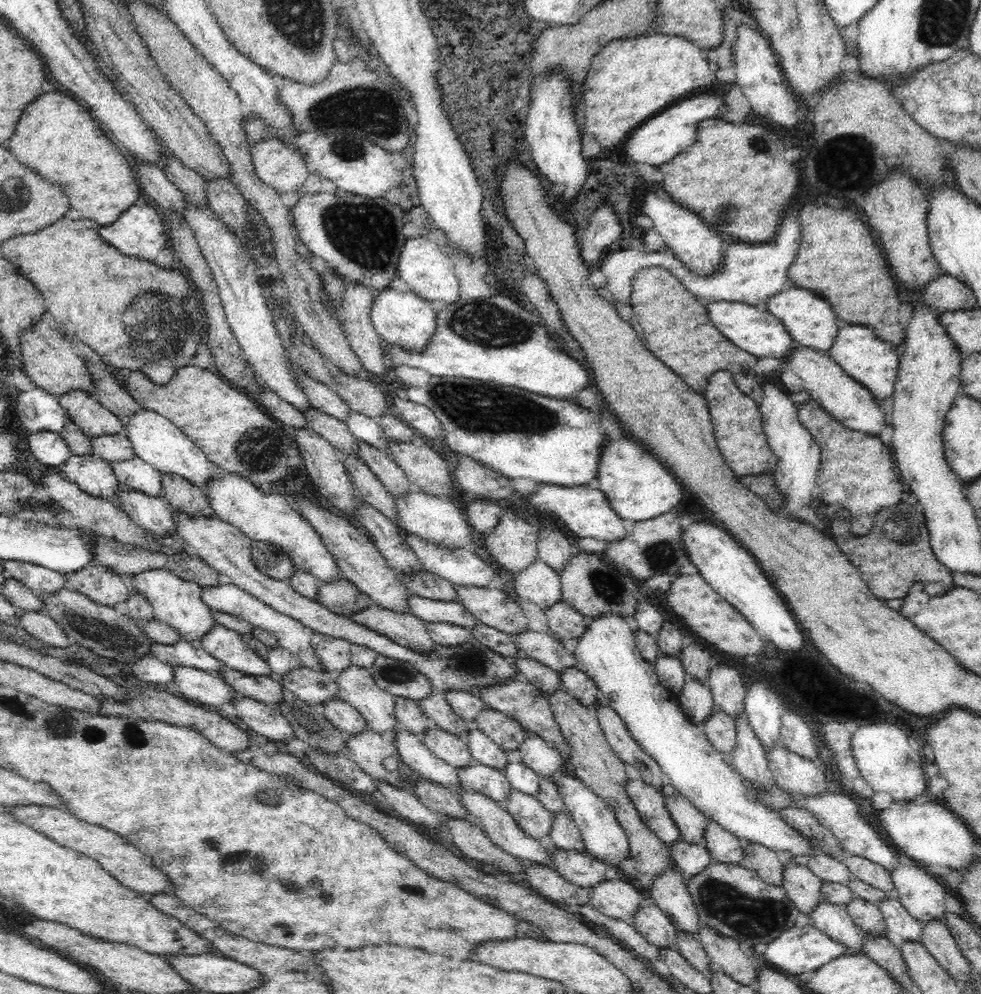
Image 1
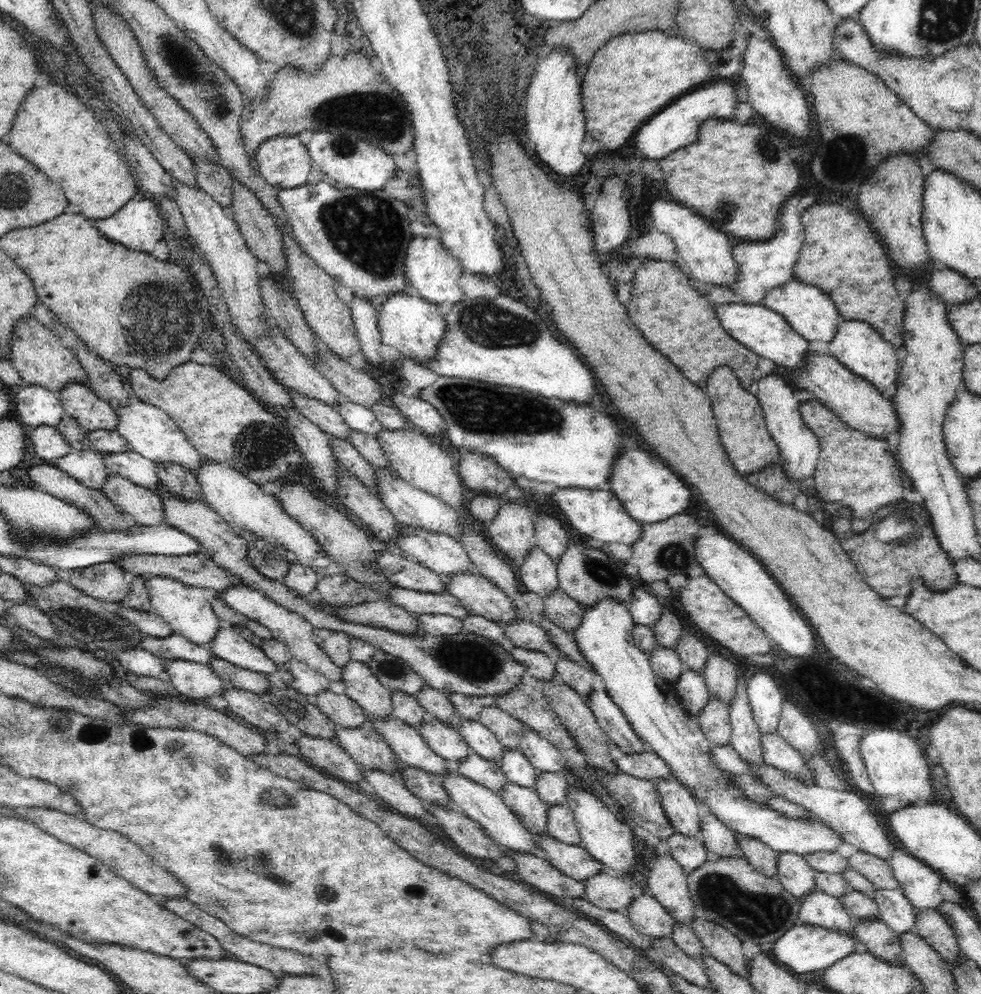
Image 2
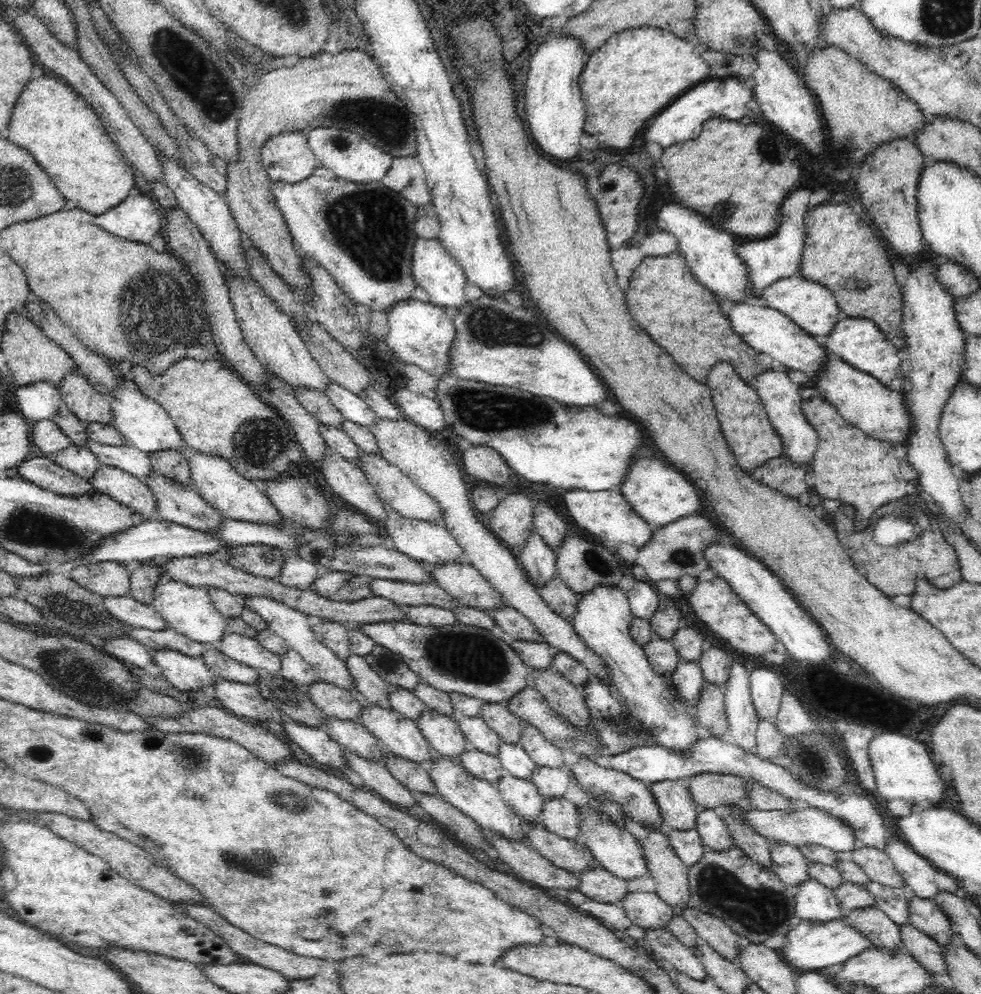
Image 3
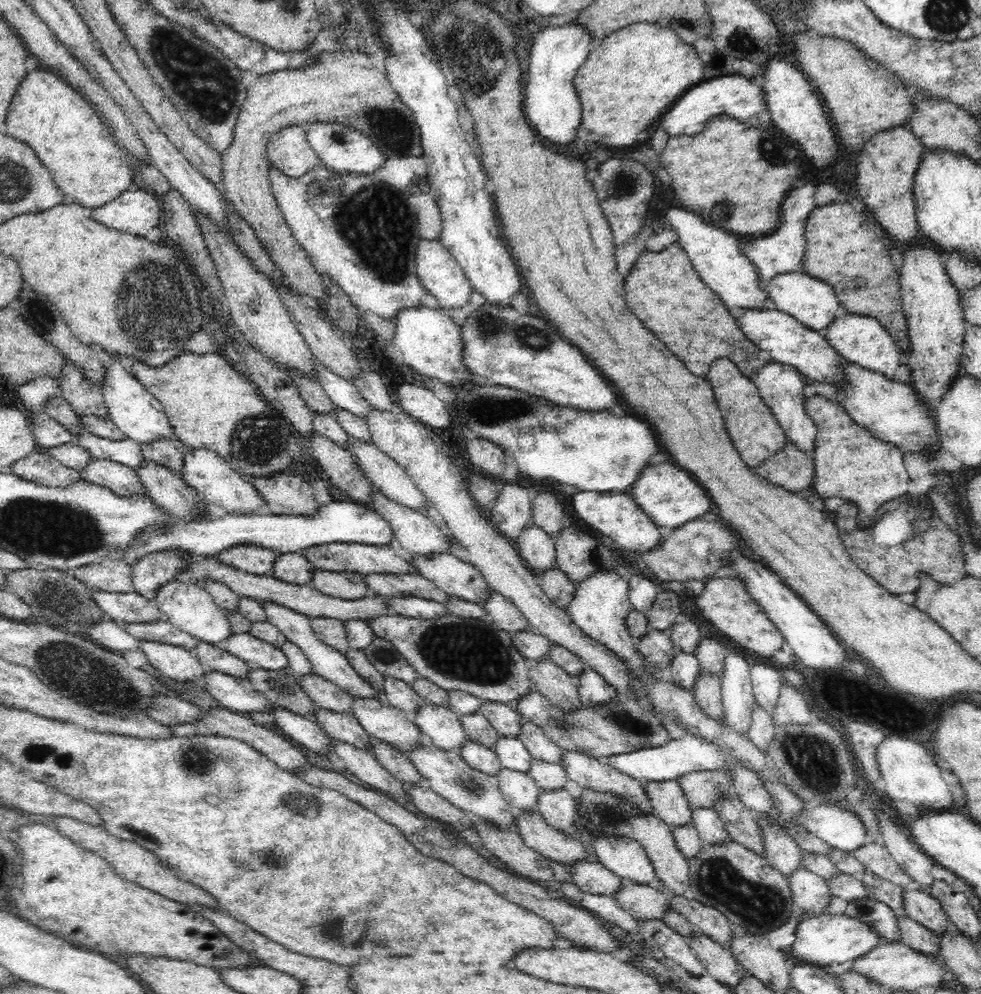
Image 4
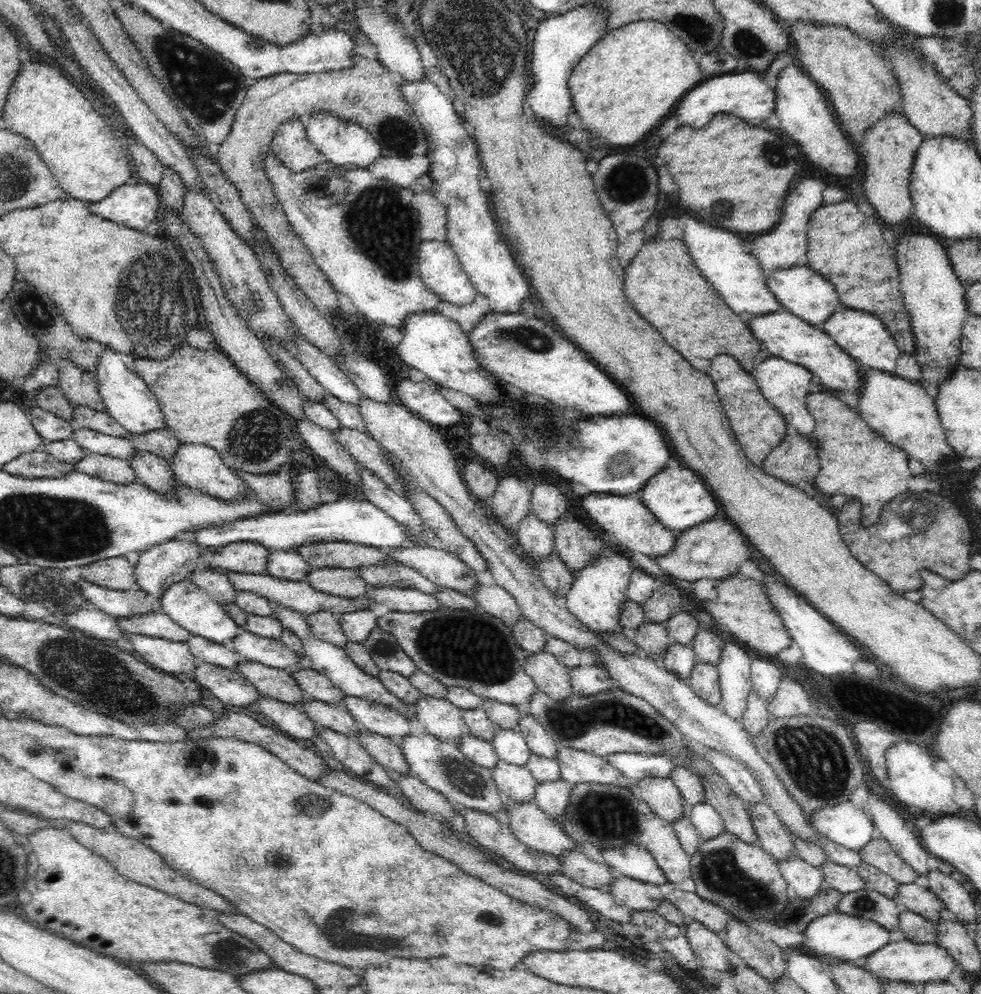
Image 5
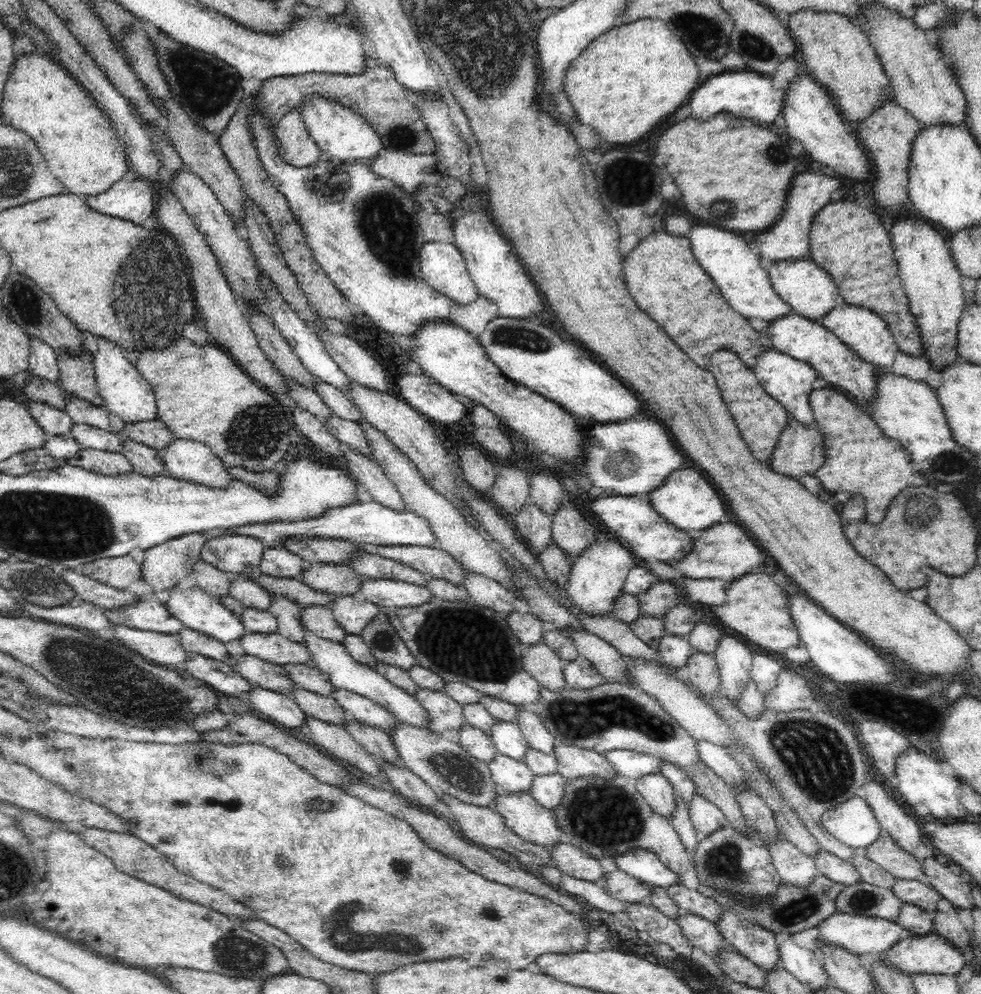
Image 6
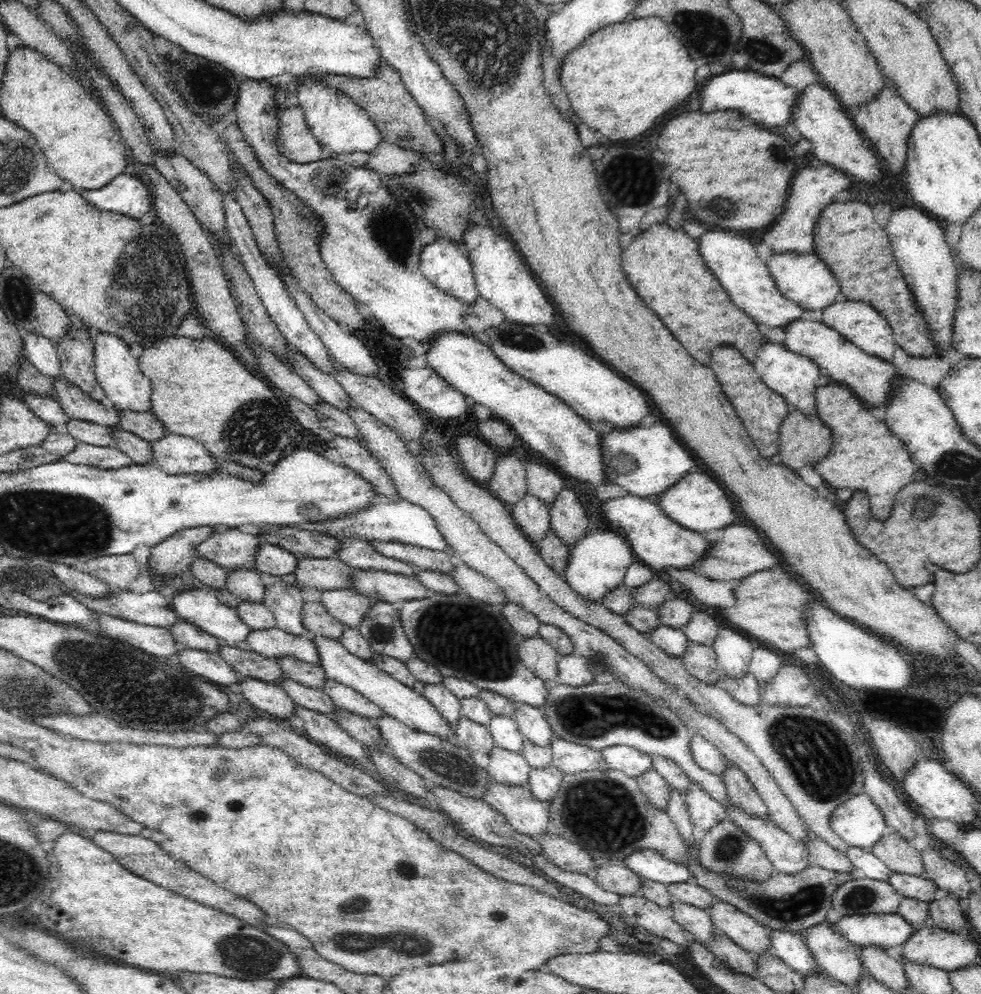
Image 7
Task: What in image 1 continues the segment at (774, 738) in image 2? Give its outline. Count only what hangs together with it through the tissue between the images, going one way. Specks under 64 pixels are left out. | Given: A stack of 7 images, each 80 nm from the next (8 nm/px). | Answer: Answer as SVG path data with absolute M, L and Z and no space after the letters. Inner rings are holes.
M779 743L765 753L775 778L775 786L802 796L829 792L820 768L808 758L786 750Z

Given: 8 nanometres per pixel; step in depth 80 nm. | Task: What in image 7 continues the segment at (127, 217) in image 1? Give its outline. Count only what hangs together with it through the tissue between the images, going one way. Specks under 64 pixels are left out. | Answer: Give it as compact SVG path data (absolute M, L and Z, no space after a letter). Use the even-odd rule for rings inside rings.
M118 174L107 186L84 190L81 194L98 210L116 212L136 220L153 208L151 190L140 174Z

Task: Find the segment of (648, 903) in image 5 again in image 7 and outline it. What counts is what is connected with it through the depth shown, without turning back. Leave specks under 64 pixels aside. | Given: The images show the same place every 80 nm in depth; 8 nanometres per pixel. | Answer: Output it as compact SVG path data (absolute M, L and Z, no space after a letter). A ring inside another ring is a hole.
M602 865L596 868L594 880L604 889L620 896L636 895L642 888L641 877L629 868L619 865Z

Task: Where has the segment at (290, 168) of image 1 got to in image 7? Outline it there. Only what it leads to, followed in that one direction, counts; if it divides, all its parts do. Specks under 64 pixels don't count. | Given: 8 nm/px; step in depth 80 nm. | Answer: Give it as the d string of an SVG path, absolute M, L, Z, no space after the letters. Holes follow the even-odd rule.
M289 107L280 114L277 147L290 162L304 164L320 160L322 145L308 129L302 107Z

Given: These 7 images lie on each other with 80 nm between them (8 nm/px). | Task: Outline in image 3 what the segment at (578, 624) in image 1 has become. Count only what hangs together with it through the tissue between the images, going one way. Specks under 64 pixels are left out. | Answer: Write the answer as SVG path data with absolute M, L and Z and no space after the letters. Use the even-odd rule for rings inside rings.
M558 576L553 577L553 580L543 588L538 588L538 591L540 599L548 605L552 613L560 615L566 621L573 622L579 606L579 594L566 587Z

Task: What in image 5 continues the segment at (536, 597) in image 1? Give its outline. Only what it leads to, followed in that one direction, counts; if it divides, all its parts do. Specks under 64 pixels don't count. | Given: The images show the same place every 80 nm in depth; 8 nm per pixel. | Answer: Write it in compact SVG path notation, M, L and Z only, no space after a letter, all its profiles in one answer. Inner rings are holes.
M530 512L518 524L516 540L522 546L524 559L535 565L543 559L548 559L553 554L555 530L552 526L542 522L535 514Z

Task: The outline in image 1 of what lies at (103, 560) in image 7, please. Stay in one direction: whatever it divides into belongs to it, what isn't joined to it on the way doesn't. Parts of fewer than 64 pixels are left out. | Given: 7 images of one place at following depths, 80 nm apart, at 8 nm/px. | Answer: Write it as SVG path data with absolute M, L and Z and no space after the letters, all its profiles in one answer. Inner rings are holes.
M93 563L68 574L63 588L84 594L89 600L106 607L128 601L134 592L126 586L120 574Z

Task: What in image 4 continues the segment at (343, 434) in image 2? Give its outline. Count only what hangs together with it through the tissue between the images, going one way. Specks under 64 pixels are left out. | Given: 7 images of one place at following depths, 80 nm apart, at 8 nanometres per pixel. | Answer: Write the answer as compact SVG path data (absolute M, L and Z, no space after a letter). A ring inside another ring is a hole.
M290 372L289 374L292 376L293 383L298 388L302 400L312 413L335 416L334 408L336 408L336 405L324 392L318 380L308 378L299 372Z

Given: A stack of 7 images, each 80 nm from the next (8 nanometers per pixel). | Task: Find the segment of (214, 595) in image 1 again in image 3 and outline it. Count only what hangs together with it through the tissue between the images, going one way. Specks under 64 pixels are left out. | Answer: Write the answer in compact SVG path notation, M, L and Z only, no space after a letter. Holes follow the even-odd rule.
M244 596L244 607L255 612L262 620L267 622L269 628L276 636L281 636L285 643L295 650L310 666L321 681L334 684L335 686L350 691L356 689L356 683L350 675L350 669L344 660L340 660L327 646L316 640L312 627L322 620L316 616L308 616L298 610L285 606L272 598L264 596Z

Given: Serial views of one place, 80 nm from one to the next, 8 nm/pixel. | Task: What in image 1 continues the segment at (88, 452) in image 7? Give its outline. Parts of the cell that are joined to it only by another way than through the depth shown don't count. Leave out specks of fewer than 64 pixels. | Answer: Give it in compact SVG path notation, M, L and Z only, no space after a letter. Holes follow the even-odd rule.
M124 485L119 486L116 495L126 514L147 533L158 536L177 535L174 513L163 496L148 496Z

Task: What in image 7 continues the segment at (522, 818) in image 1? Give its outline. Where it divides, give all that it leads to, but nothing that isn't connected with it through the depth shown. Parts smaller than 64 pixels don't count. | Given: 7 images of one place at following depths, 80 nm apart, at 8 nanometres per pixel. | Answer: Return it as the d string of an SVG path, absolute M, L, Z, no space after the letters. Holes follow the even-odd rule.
M494 746L489 754L492 780L508 786L528 785L531 766L520 752L510 752Z

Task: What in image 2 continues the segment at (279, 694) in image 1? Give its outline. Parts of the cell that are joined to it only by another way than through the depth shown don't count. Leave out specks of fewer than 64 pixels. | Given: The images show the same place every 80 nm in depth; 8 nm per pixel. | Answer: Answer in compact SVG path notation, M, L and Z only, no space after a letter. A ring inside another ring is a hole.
M213 654L209 665L214 670L216 676L224 679L233 688L249 690L260 696L270 690L270 682L263 673L240 669L238 666L232 665L231 662L218 658L215 654Z

